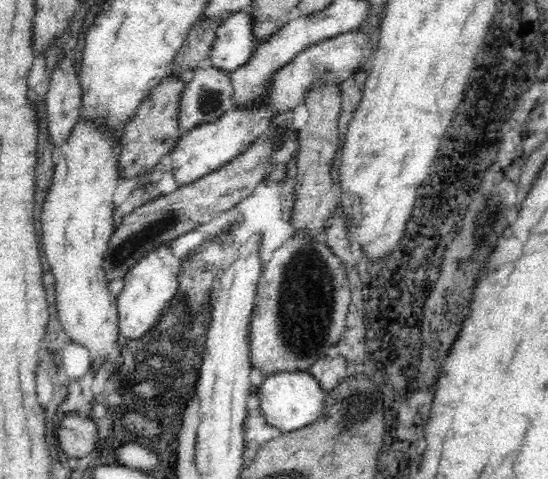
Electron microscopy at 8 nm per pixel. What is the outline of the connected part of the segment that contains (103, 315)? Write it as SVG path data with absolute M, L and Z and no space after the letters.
M92 122L75 123L67 142L60 146L59 163L54 168L52 182L44 202L40 216L42 225L40 232L41 251L44 261L50 265L56 280L56 309L58 319L62 324L66 336L77 344L85 344L91 352L95 372L101 370L107 358L119 360L119 321L116 309L116 296L109 294L108 277L104 271L104 254L107 253L109 239L112 238L116 227L113 225L113 193L117 188L119 178L119 151L120 147L112 138L106 136Z

